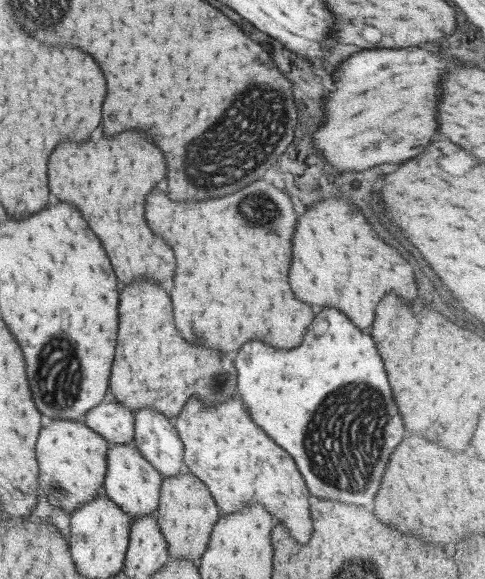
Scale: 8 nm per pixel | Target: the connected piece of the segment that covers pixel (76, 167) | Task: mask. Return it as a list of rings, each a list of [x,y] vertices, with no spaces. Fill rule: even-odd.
[[[132,130],[122,132],[114,138],[100,138],[96,142],[88,140],[86,144],[62,142],[54,148],[54,152],[48,158],[50,192],[54,192],[60,202],[70,202],[70,206],[74,206],[82,214],[90,230],[102,242],[106,256],[112,264],[112,270],[116,274],[116,280],[124,286],[138,278],[150,278],[156,280],[158,284],[162,284],[162,278],[166,278],[166,282],[172,280],[174,274],[172,250],[158,236],[152,236],[152,232],[144,222],[144,198],[164,178],[164,172],[166,168],[160,150],[156,146],[150,146],[150,142],[142,134]]]

